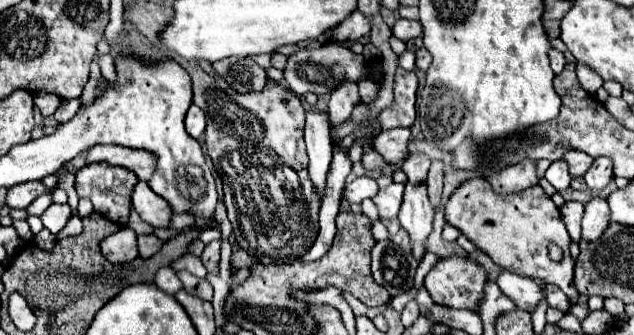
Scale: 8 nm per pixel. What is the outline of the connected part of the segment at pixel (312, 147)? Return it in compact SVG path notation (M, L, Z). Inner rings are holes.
M316 110L306 112L304 140L306 140L308 158L310 158L308 174L320 200L324 196L326 176L330 172L330 160L332 160L332 150L334 150L334 144L330 140L330 124L326 120L328 116L324 112L316 112Z

